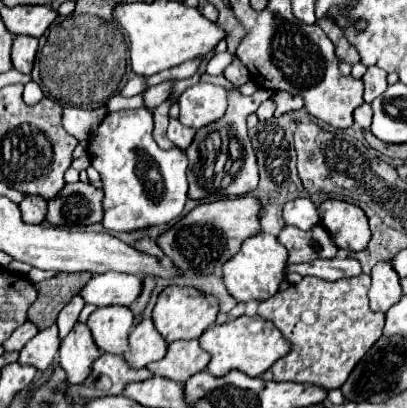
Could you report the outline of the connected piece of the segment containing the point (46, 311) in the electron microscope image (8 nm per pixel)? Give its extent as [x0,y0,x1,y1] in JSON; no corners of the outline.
[28,273,92,331]

